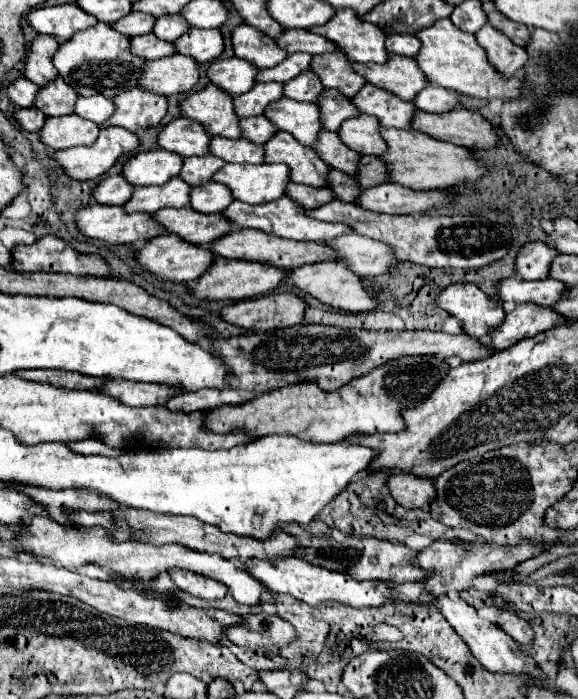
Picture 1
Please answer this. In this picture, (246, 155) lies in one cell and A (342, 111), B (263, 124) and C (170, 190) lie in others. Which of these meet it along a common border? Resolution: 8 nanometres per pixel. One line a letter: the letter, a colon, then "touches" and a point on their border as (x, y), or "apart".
A: apart
B: touches (254, 140)
C: apart

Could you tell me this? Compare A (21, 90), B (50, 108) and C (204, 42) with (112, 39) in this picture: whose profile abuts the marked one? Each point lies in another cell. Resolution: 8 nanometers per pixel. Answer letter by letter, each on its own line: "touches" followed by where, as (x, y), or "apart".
A: apart
B: touches (69, 85)
C: apart

